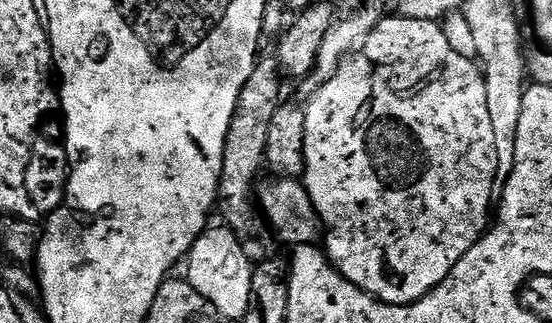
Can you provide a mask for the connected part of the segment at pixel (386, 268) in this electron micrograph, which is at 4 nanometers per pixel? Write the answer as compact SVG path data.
M387 17L372 28L353 54L342 60L336 74L309 96L310 104L305 104L304 182L308 197L324 228L324 250L334 268L345 279L352 281L352 285L356 285L379 303L407 307L409 303L420 301L420 297L436 289L436 285L440 285L440 281L444 281L444 277L452 273L456 261L460 261L460 257L464 257L464 253L468 253L468 249L476 245L476 241L482 238L491 222L492 204L496 199L498 183L496 177L498 158L492 134L492 120L488 113L485 80L481 66L475 60L460 57L460 53L456 53L456 49L448 45L448 37L444 37L438 23Z

